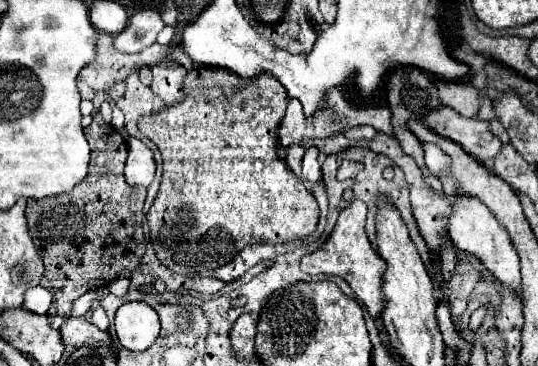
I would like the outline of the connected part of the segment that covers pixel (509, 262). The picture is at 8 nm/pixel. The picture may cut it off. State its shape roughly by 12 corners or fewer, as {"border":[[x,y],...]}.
{"border":[[475,197],[451,199],[453,245],[521,297],[507,229]]}

